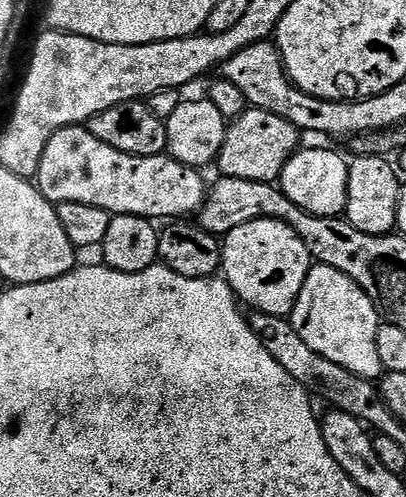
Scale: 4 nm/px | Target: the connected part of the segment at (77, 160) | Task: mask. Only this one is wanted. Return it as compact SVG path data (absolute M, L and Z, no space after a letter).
M68 125L60 129L50 139L48 150L40 160L38 188L41 195L53 205L62 203L86 203L89 207L102 207L102 211L113 215L134 215L135 217L168 217L164 219L188 219L199 214L206 200L206 185L201 170L191 169L174 158L161 155L158 157L135 157L122 151L114 151L114 147L106 147L102 139L94 139L84 125Z

